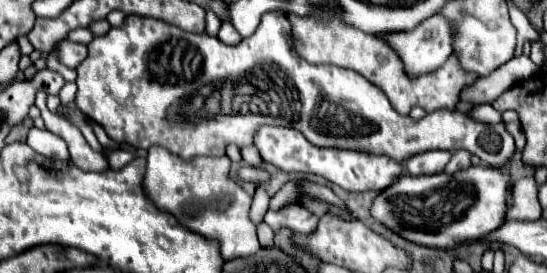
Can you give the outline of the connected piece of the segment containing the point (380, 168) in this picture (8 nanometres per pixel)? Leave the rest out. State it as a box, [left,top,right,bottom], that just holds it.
[254,126,402,192]

